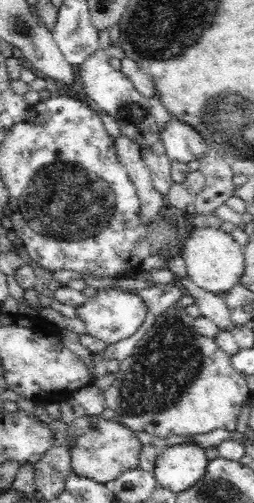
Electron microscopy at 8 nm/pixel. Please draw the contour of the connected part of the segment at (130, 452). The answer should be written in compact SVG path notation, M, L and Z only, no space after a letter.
M84 415L68 424L67 433L73 474L106 484L139 466L143 444L134 430L120 422L104 419L100 415Z

